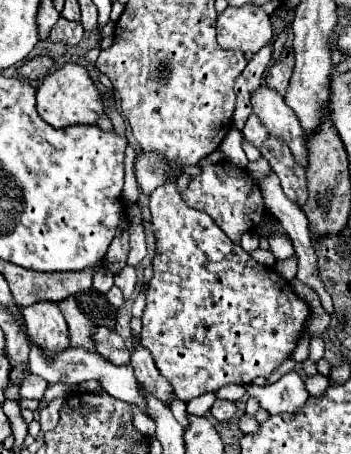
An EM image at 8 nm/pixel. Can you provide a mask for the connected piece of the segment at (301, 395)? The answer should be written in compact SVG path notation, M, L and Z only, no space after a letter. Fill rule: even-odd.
M295 370L281 376L275 384L267 384L267 386L245 384L245 390L249 396L257 398L261 408L265 408L271 416L275 414L297 416L303 410L305 402L309 400L305 382Z

